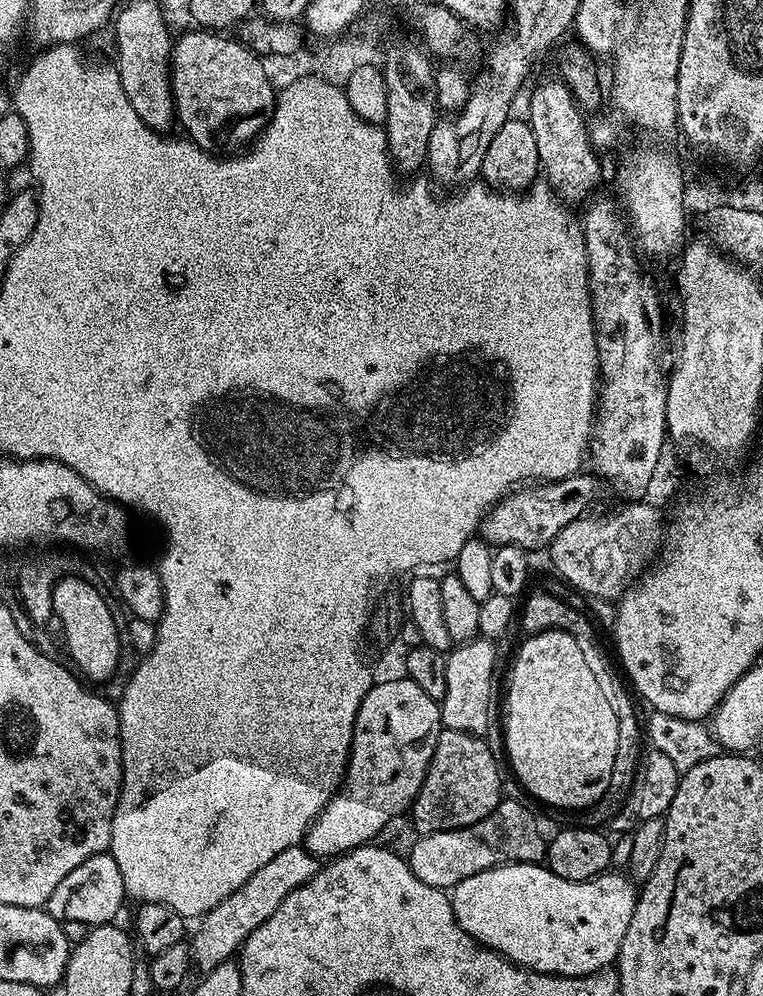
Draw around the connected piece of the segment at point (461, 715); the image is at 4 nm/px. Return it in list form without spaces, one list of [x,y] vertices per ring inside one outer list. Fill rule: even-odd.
[[[475,638],[464,643],[457,643],[447,653],[446,694],[438,702],[440,723],[444,728],[484,734],[490,723],[488,715],[492,712],[492,675],[496,672],[496,648],[491,640]]]

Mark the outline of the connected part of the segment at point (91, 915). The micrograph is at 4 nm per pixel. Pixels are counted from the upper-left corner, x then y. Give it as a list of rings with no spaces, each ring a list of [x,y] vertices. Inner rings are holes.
[[[103,852],[94,858],[86,858],[82,866],[70,870],[70,874],[66,874],[62,882],[58,882],[54,894],[50,894],[46,910],[55,920],[67,922],[69,925],[95,926],[113,923],[124,900],[126,901],[126,878],[122,870],[118,870],[118,862],[114,862],[112,855]]]

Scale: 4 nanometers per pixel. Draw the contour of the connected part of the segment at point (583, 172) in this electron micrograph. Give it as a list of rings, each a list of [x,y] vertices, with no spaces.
[[[558,78],[542,81],[528,100],[526,119],[534,130],[534,142],[538,142],[543,179],[561,200],[572,206],[582,203],[600,184],[600,160],[596,157],[599,155],[580,115],[572,91]]]

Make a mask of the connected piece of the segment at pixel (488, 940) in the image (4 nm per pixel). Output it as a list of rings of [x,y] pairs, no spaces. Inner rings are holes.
[[[543,863],[539,864],[503,864],[490,870],[482,870],[482,874],[473,874],[472,877],[458,882],[456,888],[451,889],[452,909],[454,918],[458,918],[458,926],[470,934],[478,943],[483,944],[485,948],[496,952],[499,956],[505,956],[513,964],[519,964],[522,968],[529,968],[535,972],[545,972],[551,976],[589,976],[595,972],[605,971],[609,966],[615,965],[616,955],[622,946],[622,938],[626,934],[626,926],[630,926],[630,918],[634,914],[634,906],[638,895],[638,888],[627,875],[621,874],[616,870],[609,870],[600,873],[593,880],[567,880],[558,878]]]

